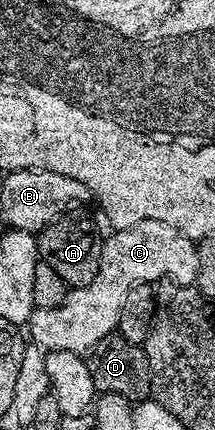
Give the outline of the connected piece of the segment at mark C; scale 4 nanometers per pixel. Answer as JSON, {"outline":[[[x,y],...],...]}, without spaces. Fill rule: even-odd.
{"outline":[[[145,220],[144,222],[138,222],[133,224],[129,228],[124,230],[115,230],[111,232],[111,235],[106,235],[105,241],[102,243],[100,252],[99,252],[99,267],[97,268],[97,276],[93,276],[93,280],[89,280],[89,284],[84,286],[77,286],[71,289],[68,289],[65,300],[61,300],[61,304],[57,304],[57,308],[36,308],[32,310],[31,316],[29,319],[29,327],[31,326],[31,334],[29,330],[29,338],[34,345],[41,347],[45,352],[50,352],[53,350],[64,350],[65,352],[73,352],[74,354],[83,356],[88,352],[95,349],[95,345],[101,341],[102,338],[108,338],[110,334],[116,333],[117,327],[119,325],[119,317],[121,316],[121,308],[125,304],[125,296],[129,296],[129,292],[133,288],[138,286],[145,286],[148,284],[154,284],[161,282],[167,279],[170,279],[172,282],[181,284],[182,286],[190,286],[195,281],[197,276],[197,245],[192,239],[186,238],[180,230],[173,228],[169,224],[165,224],[161,220]]]}

